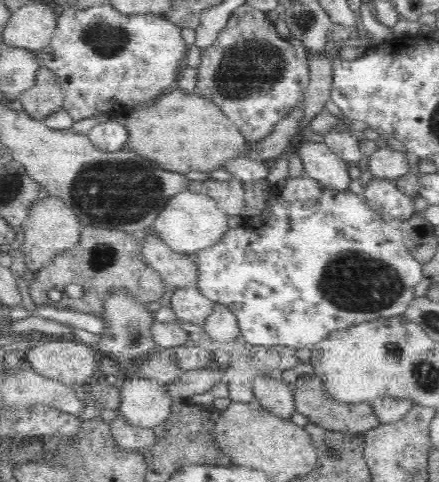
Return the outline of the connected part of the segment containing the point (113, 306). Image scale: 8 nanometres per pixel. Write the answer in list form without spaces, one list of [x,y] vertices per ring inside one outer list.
[[[117,289],[113,291],[105,300],[103,305],[103,314],[105,332],[101,334],[98,343],[94,345],[95,351],[99,357],[109,356],[110,360],[117,362],[121,366],[121,371],[125,372],[127,364],[137,360],[143,354],[153,352],[157,346],[155,339],[151,337],[150,326],[156,321],[153,319],[154,313],[151,313],[146,305],[143,305],[133,299],[133,295],[127,289]]]

